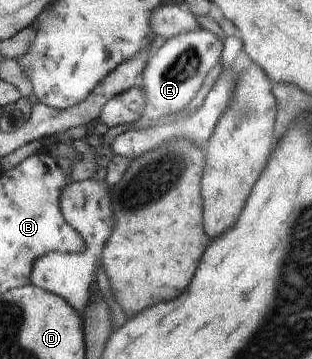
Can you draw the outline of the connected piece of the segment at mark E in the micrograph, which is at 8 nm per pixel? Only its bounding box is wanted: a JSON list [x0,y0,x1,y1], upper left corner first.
[135,27,223,127]

